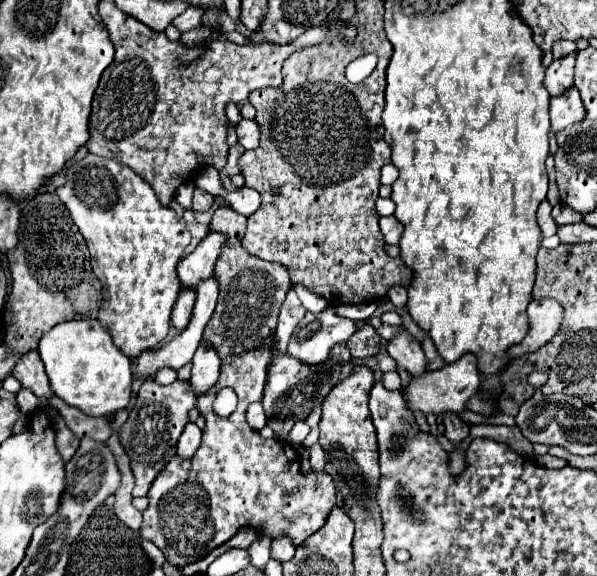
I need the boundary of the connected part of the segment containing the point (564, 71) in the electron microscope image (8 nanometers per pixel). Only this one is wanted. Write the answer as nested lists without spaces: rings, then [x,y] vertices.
[[[575,52],[567,54],[559,60],[553,60],[553,64],[545,72],[545,88],[551,96],[563,94],[569,86],[573,86],[573,66],[575,66]]]

